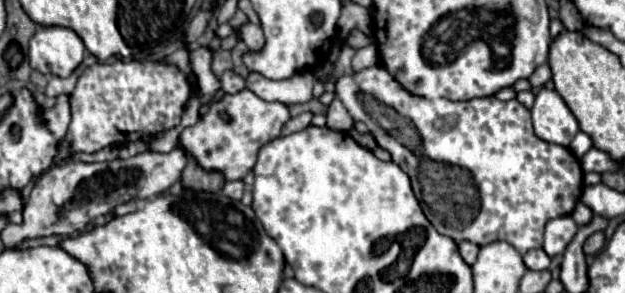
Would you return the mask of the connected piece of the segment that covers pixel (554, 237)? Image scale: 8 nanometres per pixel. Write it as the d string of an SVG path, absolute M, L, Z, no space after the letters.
M559 216L551 222L547 222L545 226L545 244L543 250L549 256L557 256L563 254L567 244L573 240L573 236L577 234L579 226L573 222L571 216Z

